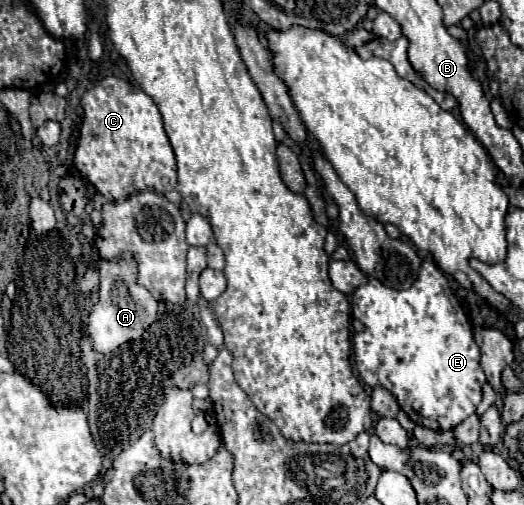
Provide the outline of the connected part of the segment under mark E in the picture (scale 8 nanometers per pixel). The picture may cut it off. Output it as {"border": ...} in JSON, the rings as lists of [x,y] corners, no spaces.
{"border":[[[423,260],[421,274],[409,290],[393,290],[377,282],[377,278],[369,278],[365,286],[353,292],[351,306],[353,316],[365,324],[365,330],[353,336],[353,348],[357,372],[369,388],[387,388],[415,424],[431,430],[451,430],[469,414],[475,414],[481,402],[481,386],[485,384],[485,374],[479,364],[479,346],[473,340],[471,322],[459,298],[449,288],[447,276],[433,262]]]}

